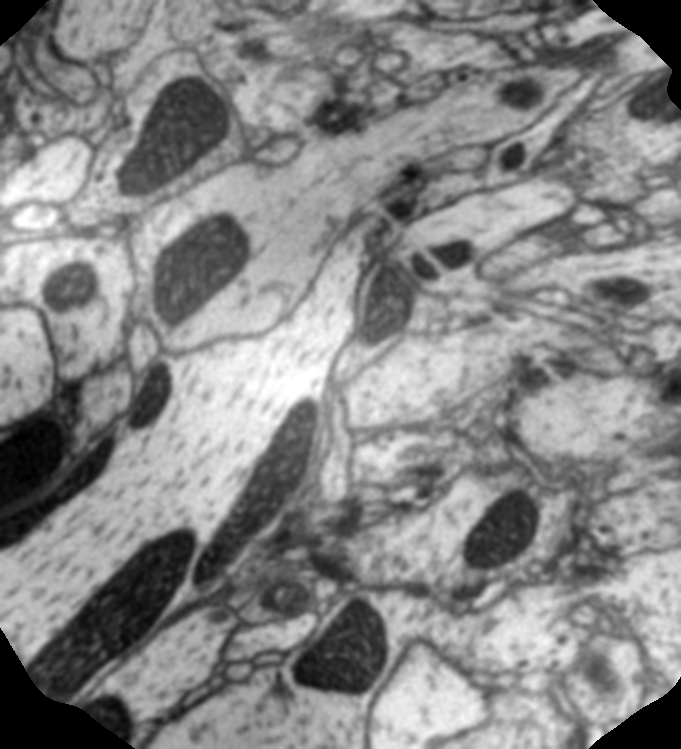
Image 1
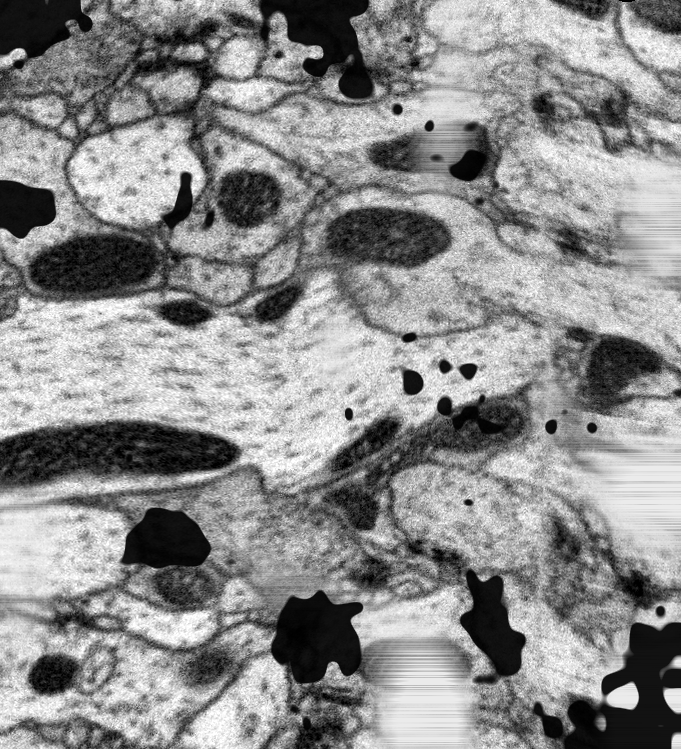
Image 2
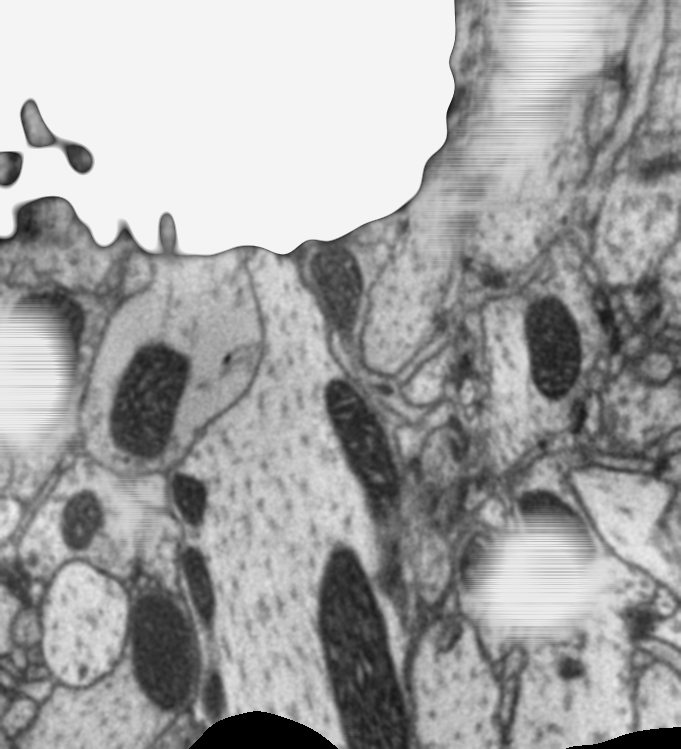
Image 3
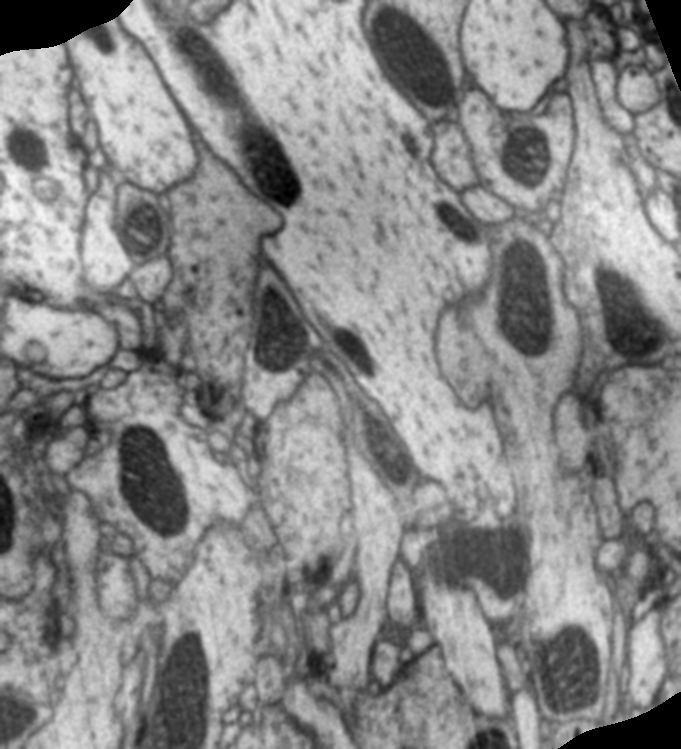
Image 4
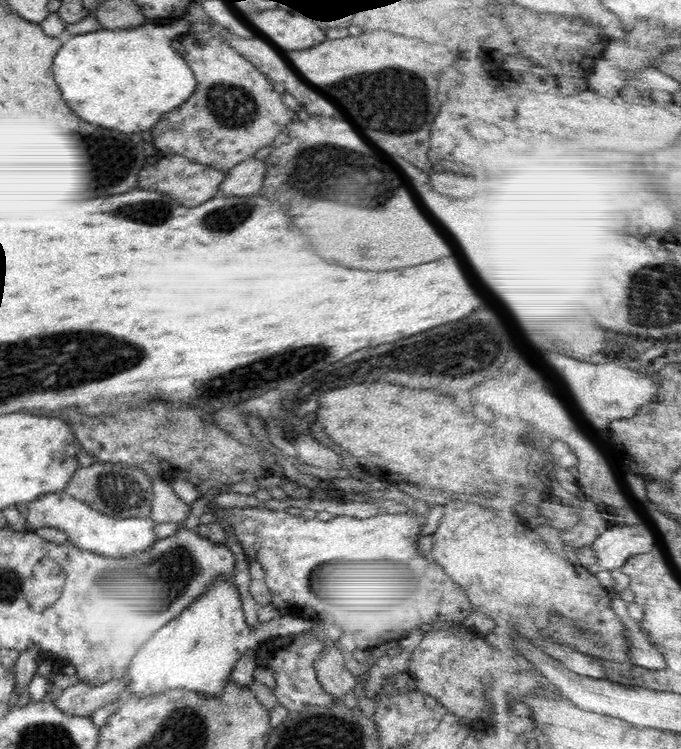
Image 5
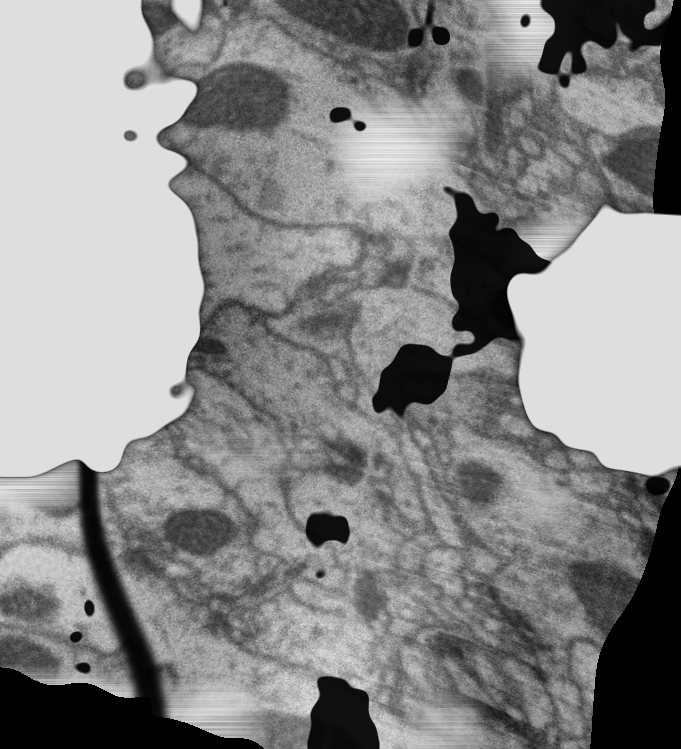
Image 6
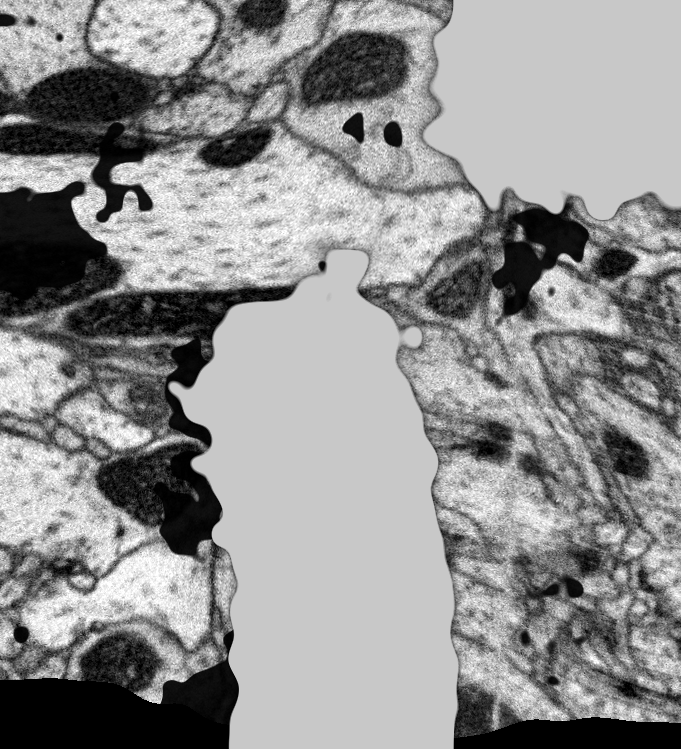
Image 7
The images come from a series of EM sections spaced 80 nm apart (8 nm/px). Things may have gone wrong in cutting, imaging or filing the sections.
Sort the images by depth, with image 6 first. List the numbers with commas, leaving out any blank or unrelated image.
6, 7, 1, 3, 5, 2, 4

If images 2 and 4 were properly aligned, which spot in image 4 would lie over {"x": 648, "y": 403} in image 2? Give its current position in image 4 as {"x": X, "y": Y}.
{"x": 471, "y": 598}

